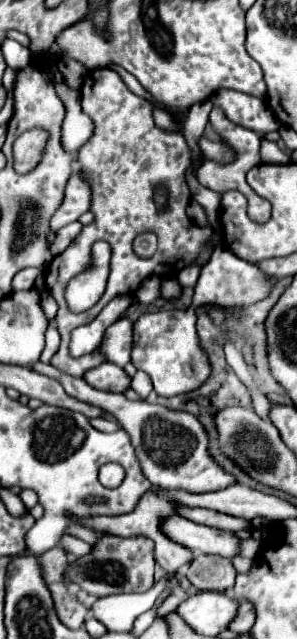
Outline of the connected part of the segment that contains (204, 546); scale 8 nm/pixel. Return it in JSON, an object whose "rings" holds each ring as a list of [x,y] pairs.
{"rings":[[[173,517],[173,521],[165,521],[165,533],[173,537],[179,545],[185,545],[191,551],[201,551],[207,555],[221,555],[221,557],[235,557],[239,539],[227,531],[197,525],[183,517]]]}

